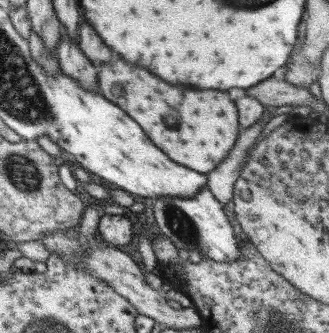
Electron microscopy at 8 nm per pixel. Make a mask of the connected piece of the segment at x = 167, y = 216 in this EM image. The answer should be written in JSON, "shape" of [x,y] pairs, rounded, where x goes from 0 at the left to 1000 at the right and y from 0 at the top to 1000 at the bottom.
{"shape":[[[620,556],[574,595],[474,595],[462,616],[465,670],[480,700],[508,712],[544,754],[599,751],[614,775],[699,790],[720,781],[726,748],[705,676],[687,661],[678,622]]]}

